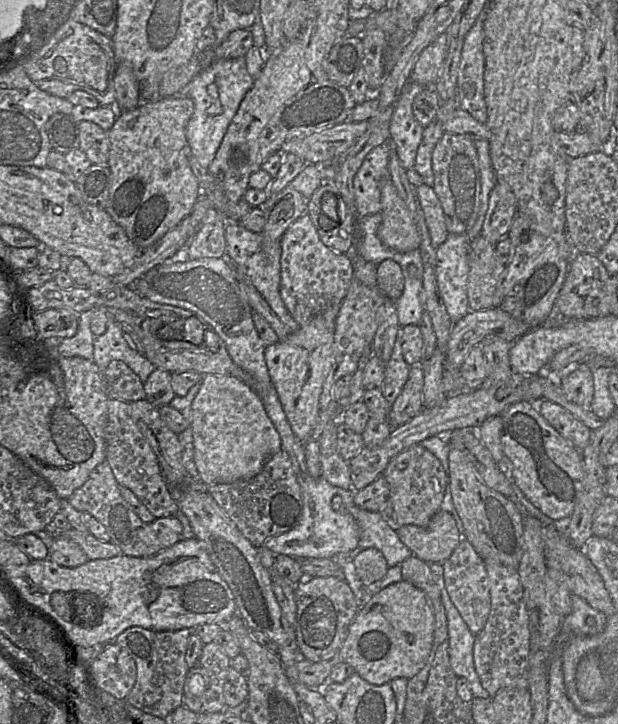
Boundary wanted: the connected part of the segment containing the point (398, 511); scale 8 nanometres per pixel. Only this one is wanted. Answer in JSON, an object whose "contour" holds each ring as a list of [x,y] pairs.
{"contour":[[[422,445],[410,446],[396,455],[383,476],[389,486],[389,497],[380,513],[392,529],[398,530],[409,524],[426,526],[441,510],[446,491],[446,473],[439,459]]]}

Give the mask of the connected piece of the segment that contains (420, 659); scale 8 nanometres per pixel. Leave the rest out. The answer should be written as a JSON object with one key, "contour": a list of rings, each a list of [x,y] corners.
{"contour":[[[402,580],[374,594],[363,607],[359,608],[341,649],[333,658],[321,662],[300,658],[294,665],[287,666],[285,673],[291,683],[300,682],[310,688],[322,685],[329,679],[332,669],[340,663],[349,664],[361,678],[374,685],[389,683],[400,677],[410,679],[426,664],[433,645],[434,629],[435,615],[428,596],[412,583]]]}

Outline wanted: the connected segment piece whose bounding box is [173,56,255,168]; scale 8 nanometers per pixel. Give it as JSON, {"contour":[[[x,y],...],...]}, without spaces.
{"contour":[[[245,56],[234,59],[219,59],[206,69],[202,70],[177,94],[173,95],[188,97],[194,102],[194,112],[186,127],[186,138],[190,145],[191,153],[197,158],[203,167],[208,168],[213,161],[228,126],[237,113],[246,93],[252,88],[254,79],[255,78],[253,78],[247,70]]]}

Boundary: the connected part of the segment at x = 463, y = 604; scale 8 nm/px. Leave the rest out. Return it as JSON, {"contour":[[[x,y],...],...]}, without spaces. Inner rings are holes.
{"contour":[[[462,539],[450,558],[444,562],[444,580],[450,599],[462,619],[474,635],[479,634],[491,611],[490,582],[483,559],[467,540]]]}

